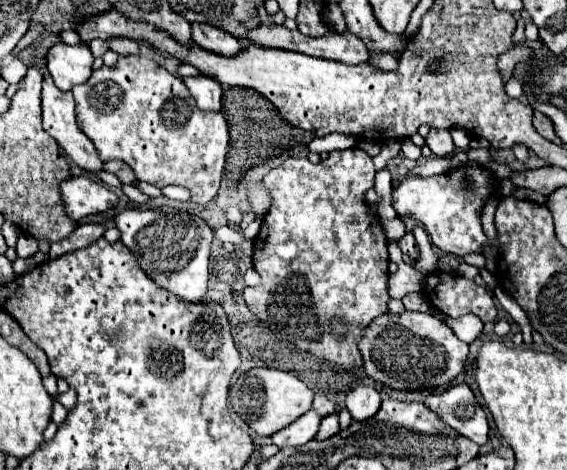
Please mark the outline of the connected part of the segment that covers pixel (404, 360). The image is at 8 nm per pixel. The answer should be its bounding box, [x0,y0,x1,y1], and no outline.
[358,312,468,390]

